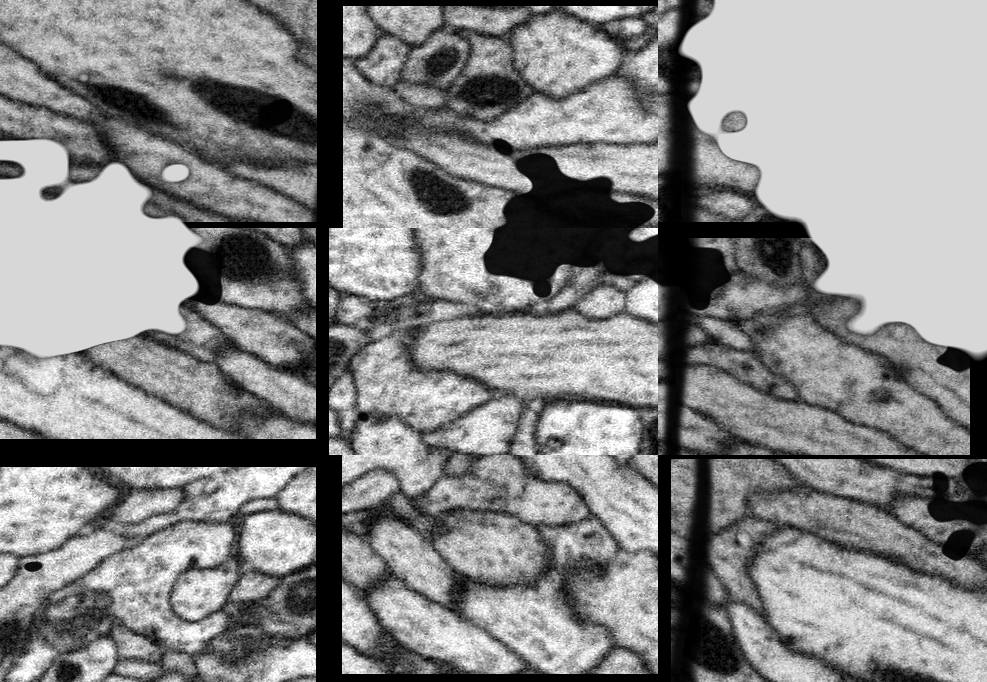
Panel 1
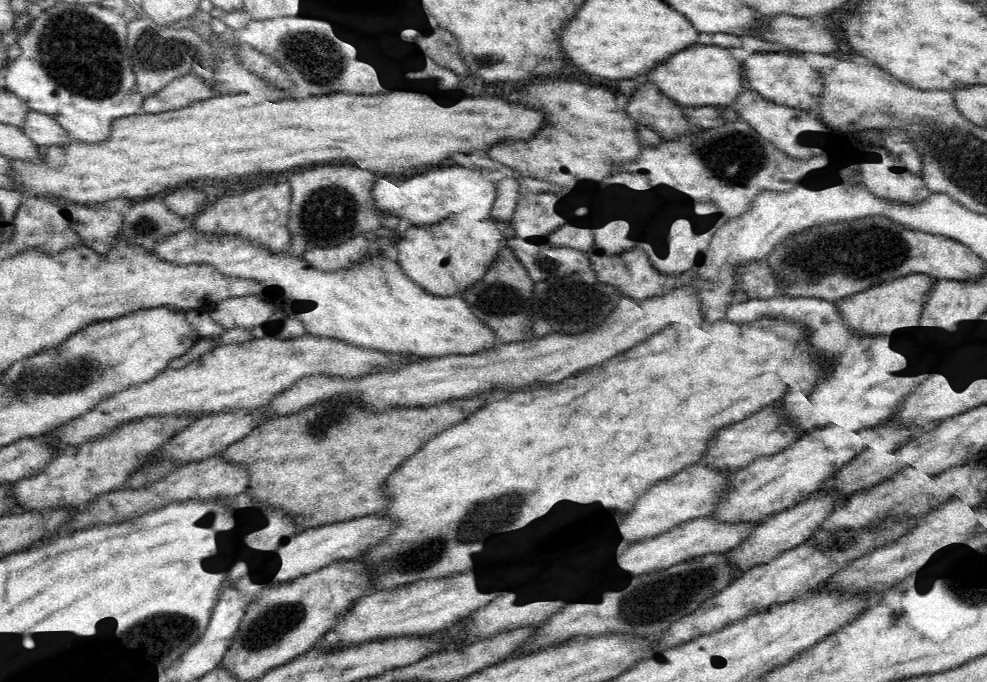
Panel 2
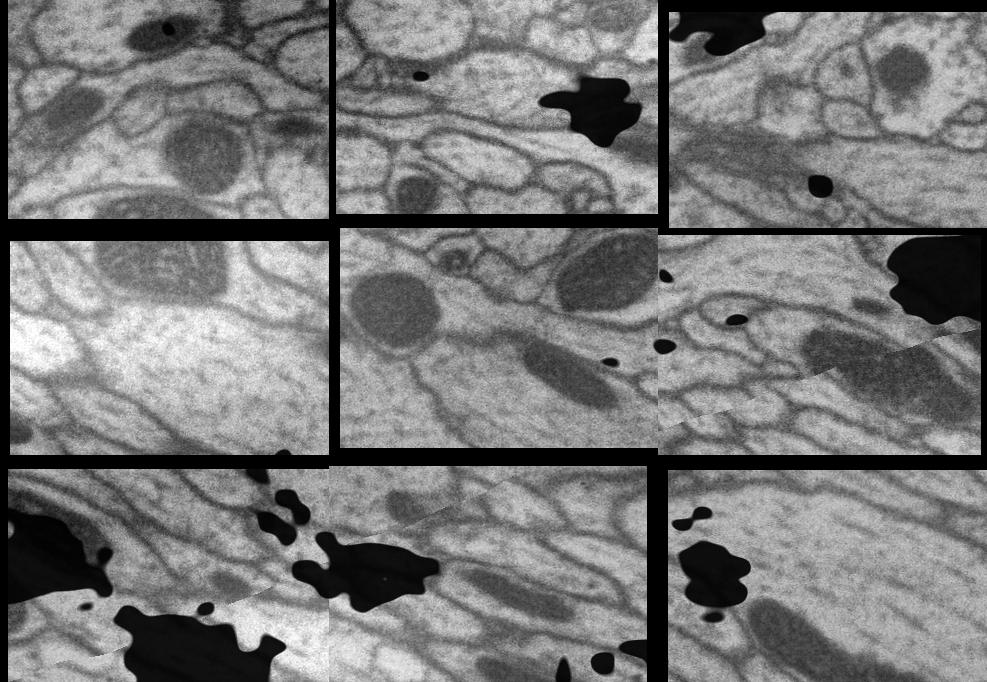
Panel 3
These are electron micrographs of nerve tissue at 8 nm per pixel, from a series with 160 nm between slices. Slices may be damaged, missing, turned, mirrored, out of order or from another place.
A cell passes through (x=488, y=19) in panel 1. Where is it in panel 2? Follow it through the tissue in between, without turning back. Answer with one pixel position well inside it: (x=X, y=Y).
(x=578, y=236)

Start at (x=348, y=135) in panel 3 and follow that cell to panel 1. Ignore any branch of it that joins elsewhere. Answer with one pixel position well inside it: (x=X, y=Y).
(x=390, y=453)

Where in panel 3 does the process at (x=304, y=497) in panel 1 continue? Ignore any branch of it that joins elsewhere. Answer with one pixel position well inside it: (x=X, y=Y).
(x=407, y=17)

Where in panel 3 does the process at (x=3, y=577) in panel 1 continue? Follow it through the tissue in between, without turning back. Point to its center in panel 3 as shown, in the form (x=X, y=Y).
(x=42, y=86)

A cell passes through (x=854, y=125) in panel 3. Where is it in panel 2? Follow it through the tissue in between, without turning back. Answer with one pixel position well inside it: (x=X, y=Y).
(x=181, y=91)

